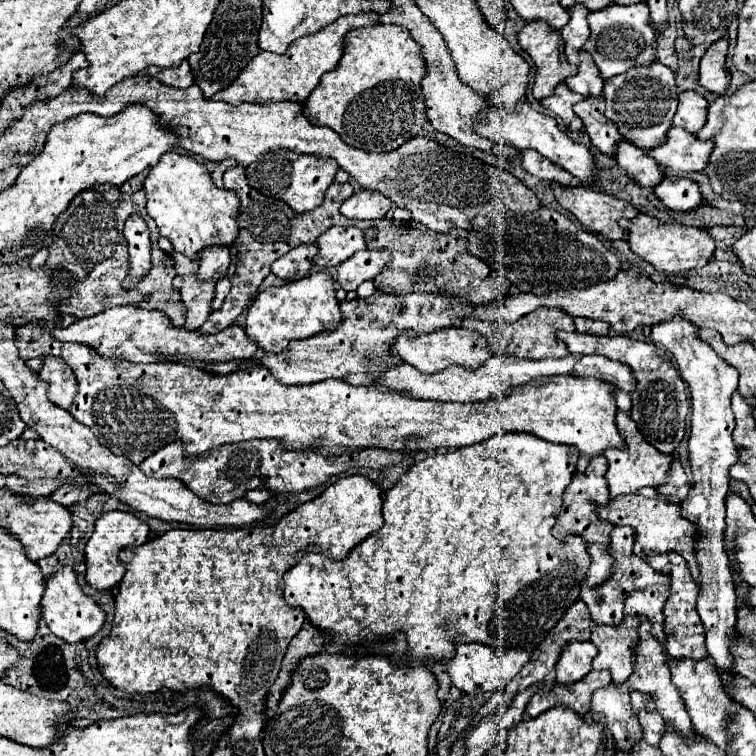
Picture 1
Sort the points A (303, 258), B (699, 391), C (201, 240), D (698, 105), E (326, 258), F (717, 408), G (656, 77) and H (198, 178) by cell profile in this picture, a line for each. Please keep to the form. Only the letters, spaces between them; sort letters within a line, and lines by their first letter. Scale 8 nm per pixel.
A
B F
C H
D
E
G

